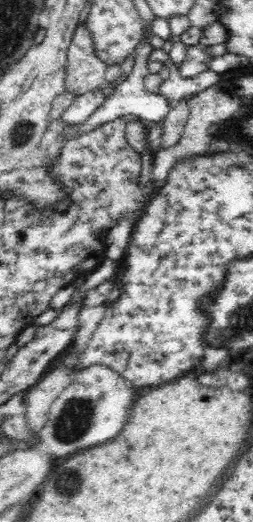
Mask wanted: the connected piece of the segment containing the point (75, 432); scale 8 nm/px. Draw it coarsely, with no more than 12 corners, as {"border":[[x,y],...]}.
{"border":[[79,370],[51,404],[40,445],[57,459],[107,442],[135,386]]}

